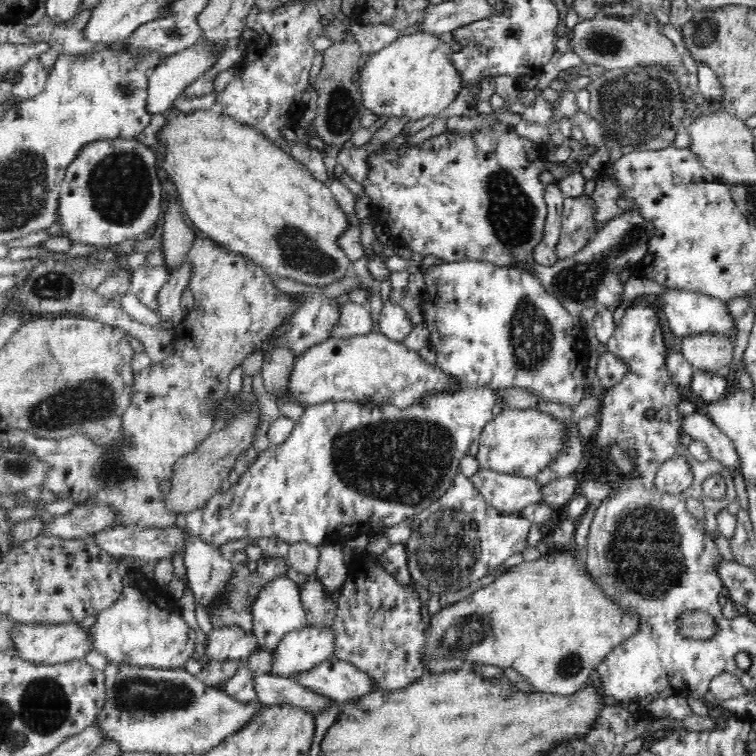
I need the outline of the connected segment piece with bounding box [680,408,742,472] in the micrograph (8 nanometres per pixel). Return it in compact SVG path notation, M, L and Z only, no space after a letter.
M701 408L691 415L683 416L680 421L681 430L690 435L694 442L703 442L713 459L722 462L728 469L742 472L733 440L724 434L719 426L703 413Z

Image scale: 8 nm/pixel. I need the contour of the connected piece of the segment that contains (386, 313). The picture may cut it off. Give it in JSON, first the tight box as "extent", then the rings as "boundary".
{"extent":[380,301,413,345],"boundary":[[[388,301],[383,304],[382,314],[380,314],[380,334],[386,336],[388,340],[404,345],[404,339],[412,332],[413,324],[410,316],[404,308]]]}

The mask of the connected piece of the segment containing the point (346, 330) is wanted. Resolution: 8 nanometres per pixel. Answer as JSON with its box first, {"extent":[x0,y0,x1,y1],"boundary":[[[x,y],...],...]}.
{"extent":[330,301,373,339],"boundary":[[[352,301],[338,303],[339,320],[331,329],[330,338],[346,339],[352,336],[365,336],[373,332],[373,321],[369,308]]]}

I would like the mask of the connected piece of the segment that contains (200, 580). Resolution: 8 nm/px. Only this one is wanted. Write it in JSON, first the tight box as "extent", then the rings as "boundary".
{"extent":[182,533,233,608],"boundary":[[[191,533],[184,540],[182,556],[195,602],[208,608],[208,604],[224,592],[224,584],[228,582],[228,576],[232,576],[233,565],[222,557],[218,547]]]}

